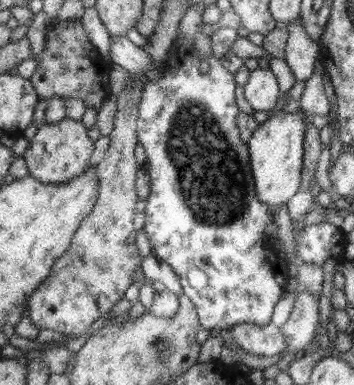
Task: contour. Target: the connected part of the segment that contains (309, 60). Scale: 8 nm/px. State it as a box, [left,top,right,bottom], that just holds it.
[282,16,319,82]

